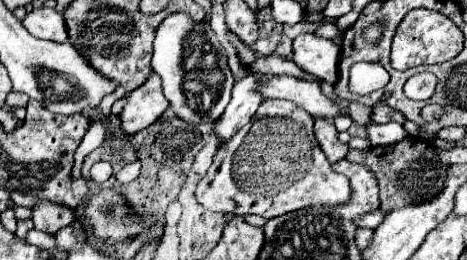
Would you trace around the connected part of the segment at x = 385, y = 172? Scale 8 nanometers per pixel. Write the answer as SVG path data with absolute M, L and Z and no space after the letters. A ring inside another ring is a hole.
M406 137L390 147L370 147L366 151L348 151L346 155L352 163L362 163L370 167L380 185L380 211L390 213L394 209L402 209L406 205L420 205L422 201L430 201L438 195L446 181L446 169L450 165L442 163L438 157L438 149L422 139Z

